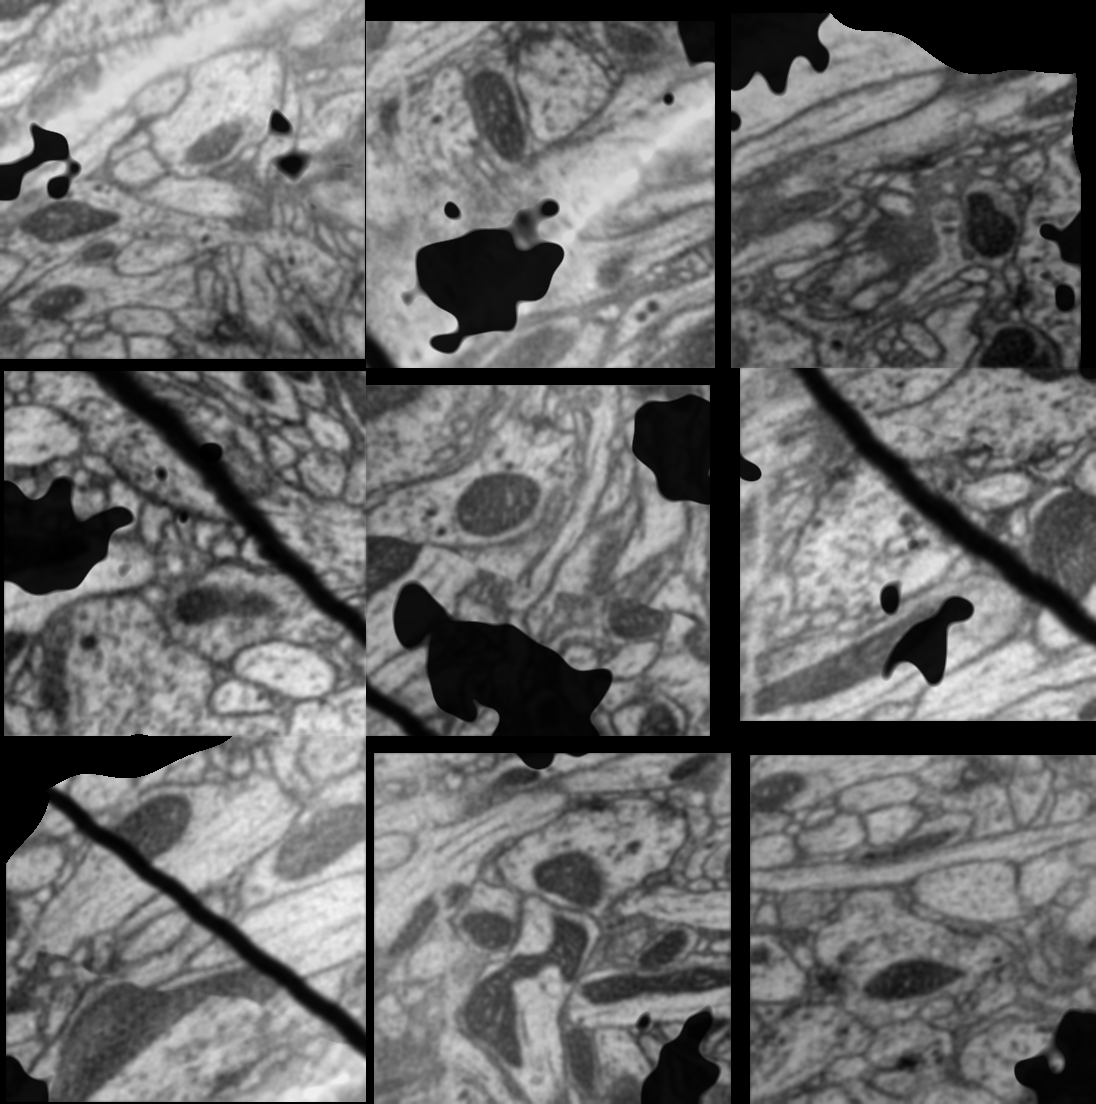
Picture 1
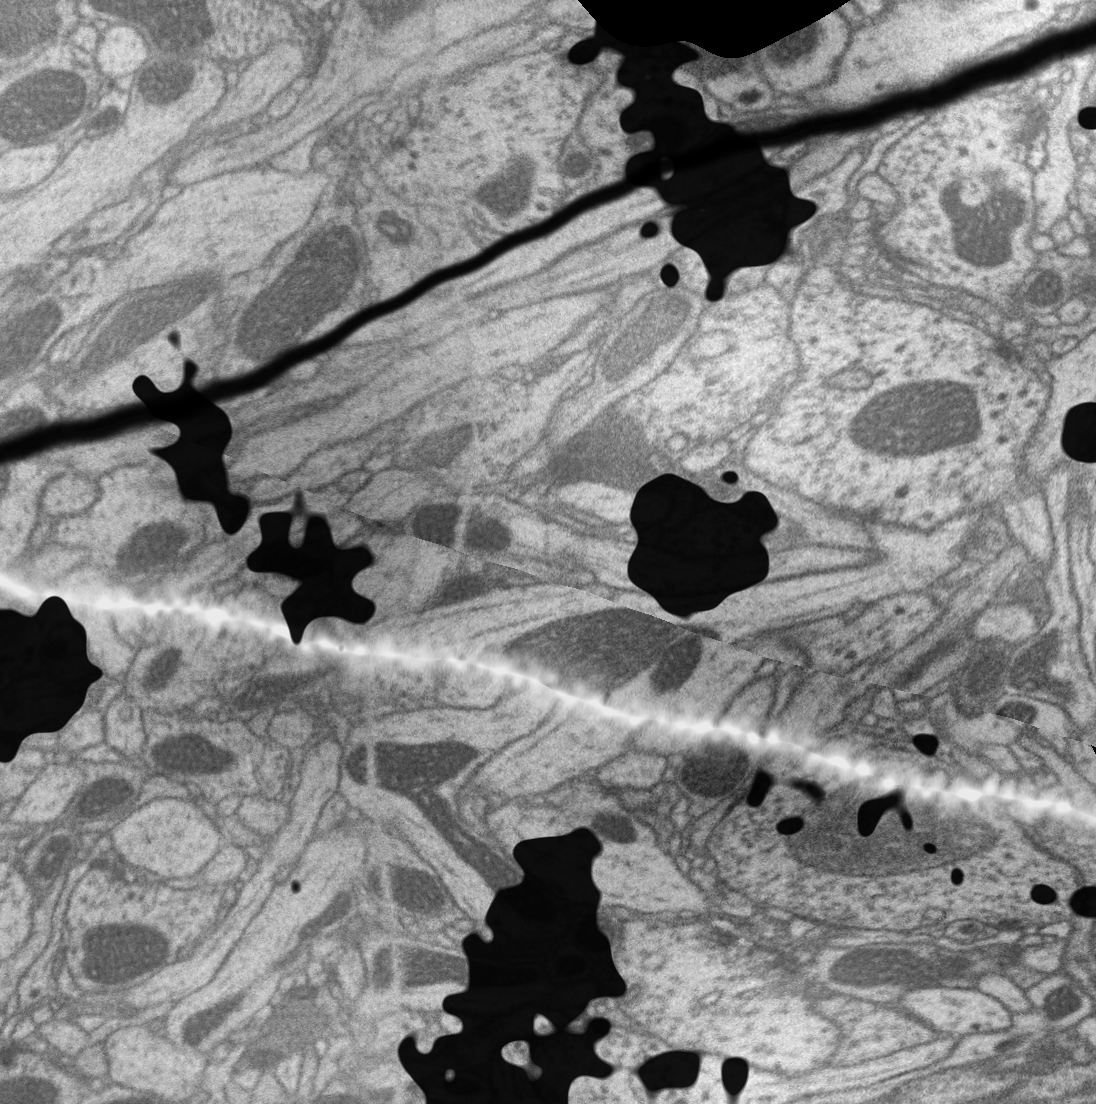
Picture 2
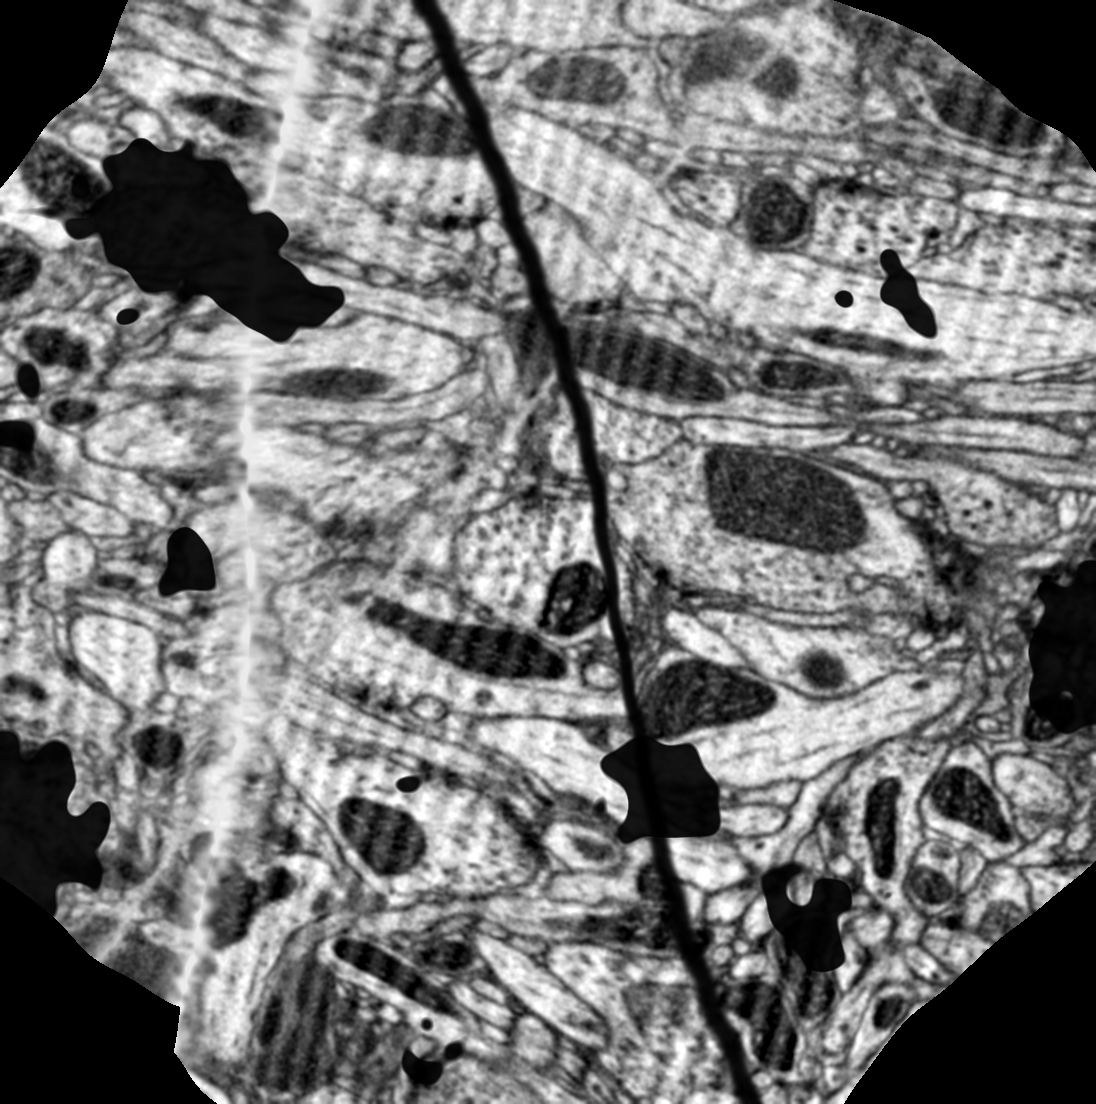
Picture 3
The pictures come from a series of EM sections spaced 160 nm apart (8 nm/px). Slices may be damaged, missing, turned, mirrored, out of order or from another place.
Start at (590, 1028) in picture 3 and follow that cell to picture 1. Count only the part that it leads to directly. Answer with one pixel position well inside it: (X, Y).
(28, 436)

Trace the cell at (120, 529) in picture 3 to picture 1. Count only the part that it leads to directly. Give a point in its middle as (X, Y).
(136, 319)

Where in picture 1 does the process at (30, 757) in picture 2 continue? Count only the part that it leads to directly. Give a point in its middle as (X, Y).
(768, 852)

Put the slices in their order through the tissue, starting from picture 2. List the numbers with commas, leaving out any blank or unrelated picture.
2, 1, 3

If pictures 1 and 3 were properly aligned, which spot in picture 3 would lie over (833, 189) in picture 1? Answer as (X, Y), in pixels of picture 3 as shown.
(1040, 429)

